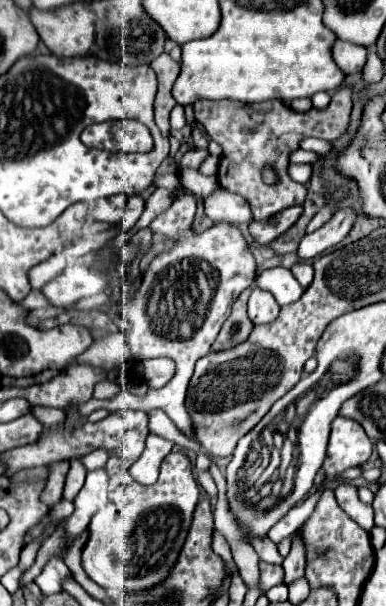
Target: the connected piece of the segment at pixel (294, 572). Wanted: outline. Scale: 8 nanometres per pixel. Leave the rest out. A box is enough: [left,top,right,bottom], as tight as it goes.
[281,533,305,585]

